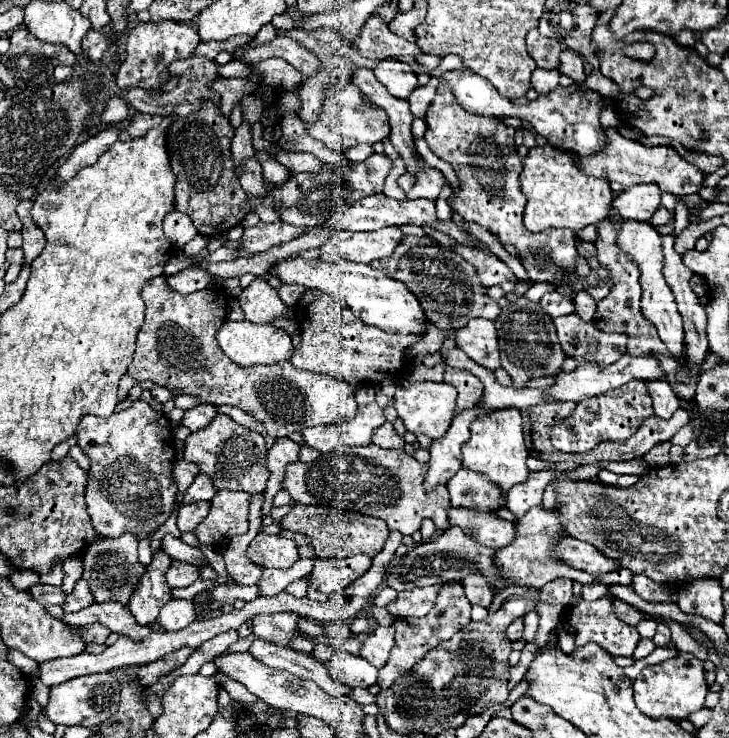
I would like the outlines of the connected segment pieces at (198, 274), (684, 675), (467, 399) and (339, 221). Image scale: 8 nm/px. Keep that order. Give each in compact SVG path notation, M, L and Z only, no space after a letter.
M191 266L185 268L181 272L177 272L175 276L169 276L167 282L173 290L181 292L181 294L191 294L197 290L205 290L205 288L213 288L213 276L209 276L205 270L201 270L199 266Z
M679 654L673 660L665 660L655 666L647 666L635 680L633 680L633 690L635 690L635 702L637 708L651 716L653 720L659 718L669 718L675 722L681 722L689 718L695 710L701 710L705 704L705 694L707 694L707 684L703 676L703 662L697 660L693 654Z
M447 368L445 372L445 382L455 386L459 396L457 396L457 410L465 410L465 408L473 408L477 404L477 400L483 394L483 384L477 376L465 372L465 370L457 370L457 368Z
M383 192L369 196L369 202L355 202L351 204L343 214L337 214L333 218L329 218L325 224L321 224L323 230L347 230L347 232L359 232L359 230L379 230L379 228L387 228L387 226L395 226L395 224L415 224L415 226L433 226L435 230L445 232L447 236L451 236L453 240L461 242L461 244L469 244L469 240L461 234L461 230L453 224L453 220L447 222L439 222L435 216L435 202L431 200L395 200L385 196Z

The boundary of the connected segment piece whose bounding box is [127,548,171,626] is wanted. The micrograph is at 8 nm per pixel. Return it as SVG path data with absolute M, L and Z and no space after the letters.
M159 548L153 554L153 562L145 570L135 594L127 604L133 618L141 626L155 624L159 610L171 600L171 588L165 582L165 572L169 566L171 566L171 558Z

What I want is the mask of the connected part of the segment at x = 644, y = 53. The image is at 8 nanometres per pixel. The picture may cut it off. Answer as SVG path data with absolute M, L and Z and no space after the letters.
M635 42L625 50L627 56L631 58L641 58L641 60L651 60L655 54L655 48L649 42Z

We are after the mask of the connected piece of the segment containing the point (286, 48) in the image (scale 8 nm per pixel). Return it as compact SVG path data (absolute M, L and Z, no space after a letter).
M277 36L269 44L263 44L263 46L257 46L257 48L247 48L245 54L243 54L243 60L247 64L257 64L257 62L273 58L273 56L279 56L279 58L287 60L305 78L321 68L319 58L315 56L315 52L311 52L311 50L303 48L299 42L295 42L291 38L283 38L283 36Z

